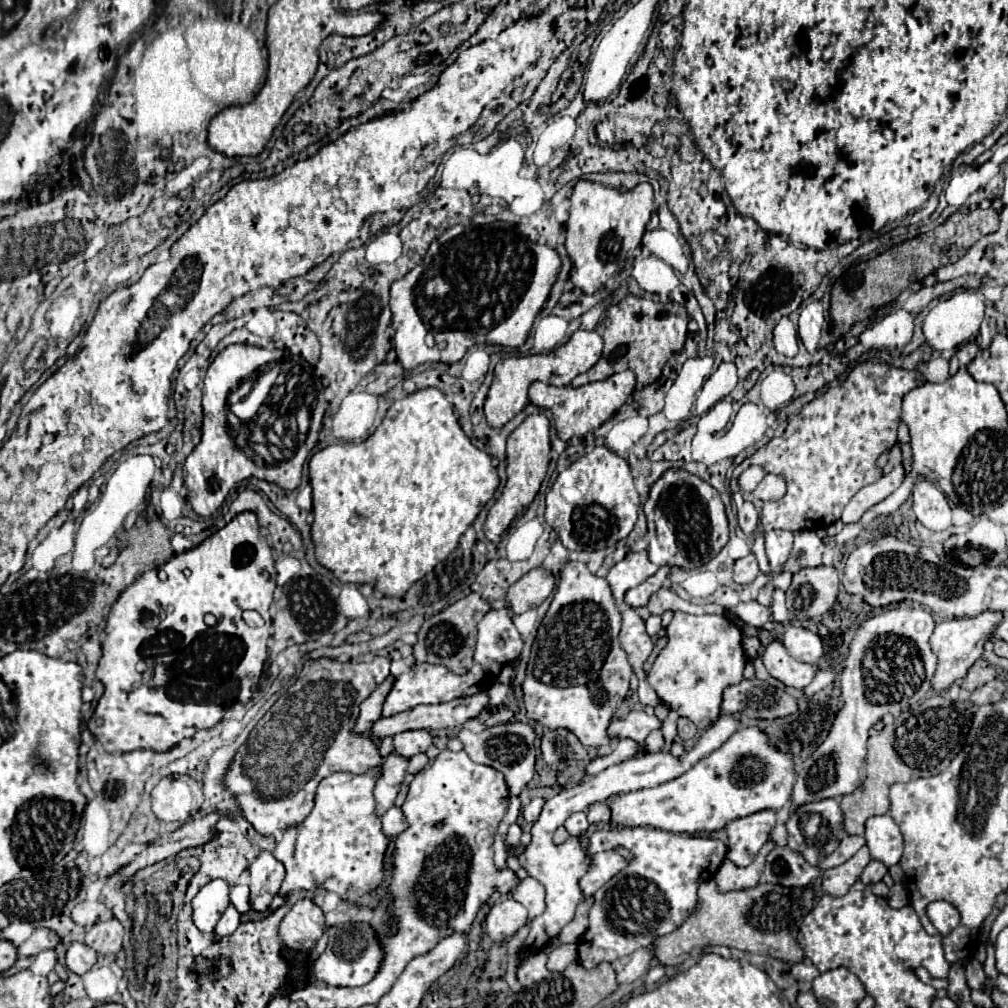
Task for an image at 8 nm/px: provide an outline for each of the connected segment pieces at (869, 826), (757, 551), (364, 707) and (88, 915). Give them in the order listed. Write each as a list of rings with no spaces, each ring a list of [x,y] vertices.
[[[872,816],[866,822],[866,846],[874,860],[894,866],[902,856],[902,832],[892,816]]]
[[[756,534],[754,538],[754,544],[752,544],[752,554],[758,558],[758,564],[760,564],[760,570],[762,572],[770,572],[770,566],[768,566],[768,560],[766,560],[766,554],[764,554],[764,534]]]
[[[388,676],[388,678],[360,704],[360,716],[358,716],[358,720],[356,720],[356,726],[352,728],[352,734],[370,736],[370,728],[372,728],[372,724],[380,718],[384,698],[386,698],[386,694],[390,692],[392,682],[394,682],[394,678]]]
[[[84,900],[72,910],[72,920],[80,926],[92,926],[98,922],[102,910],[104,910],[104,904],[100,900]]]

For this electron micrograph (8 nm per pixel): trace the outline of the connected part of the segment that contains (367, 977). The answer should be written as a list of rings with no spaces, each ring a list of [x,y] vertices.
[[[352,924],[340,932],[340,928],[328,928],[328,946],[324,954],[314,962],[314,976],[330,986],[364,986],[368,984],[384,958],[384,950],[380,940],[376,938],[376,930],[366,924]]]

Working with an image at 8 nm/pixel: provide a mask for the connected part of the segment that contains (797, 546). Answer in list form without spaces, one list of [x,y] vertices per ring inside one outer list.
[[[798,530],[794,532],[794,548],[790,552],[790,558],[780,568],[780,572],[796,574],[802,568],[818,568],[822,566],[822,554],[824,554],[822,540],[814,534],[814,530]]]

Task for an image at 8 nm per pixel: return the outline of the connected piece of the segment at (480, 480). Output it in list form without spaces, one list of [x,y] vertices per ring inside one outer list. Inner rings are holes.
[[[422,388],[412,394],[408,394],[402,400],[396,400],[388,412],[382,424],[374,430],[374,434],[364,442],[342,442],[334,446],[326,446],[324,450],[316,452],[309,461],[310,486],[314,496],[314,522],[312,522],[312,540],[316,546],[316,560],[334,572],[334,576],[344,584],[370,584],[376,590],[380,590],[384,596],[404,596],[408,588],[424,578],[426,574],[433,572],[435,566],[446,560],[458,546],[460,536],[466,532],[466,528],[476,520],[478,512],[484,508],[484,504],[494,496],[500,478],[496,468],[492,466],[492,460],[486,452],[478,450],[470,438],[464,434],[464,430],[458,424],[458,418],[454,414],[454,406],[446,400],[446,396],[438,388]]]

